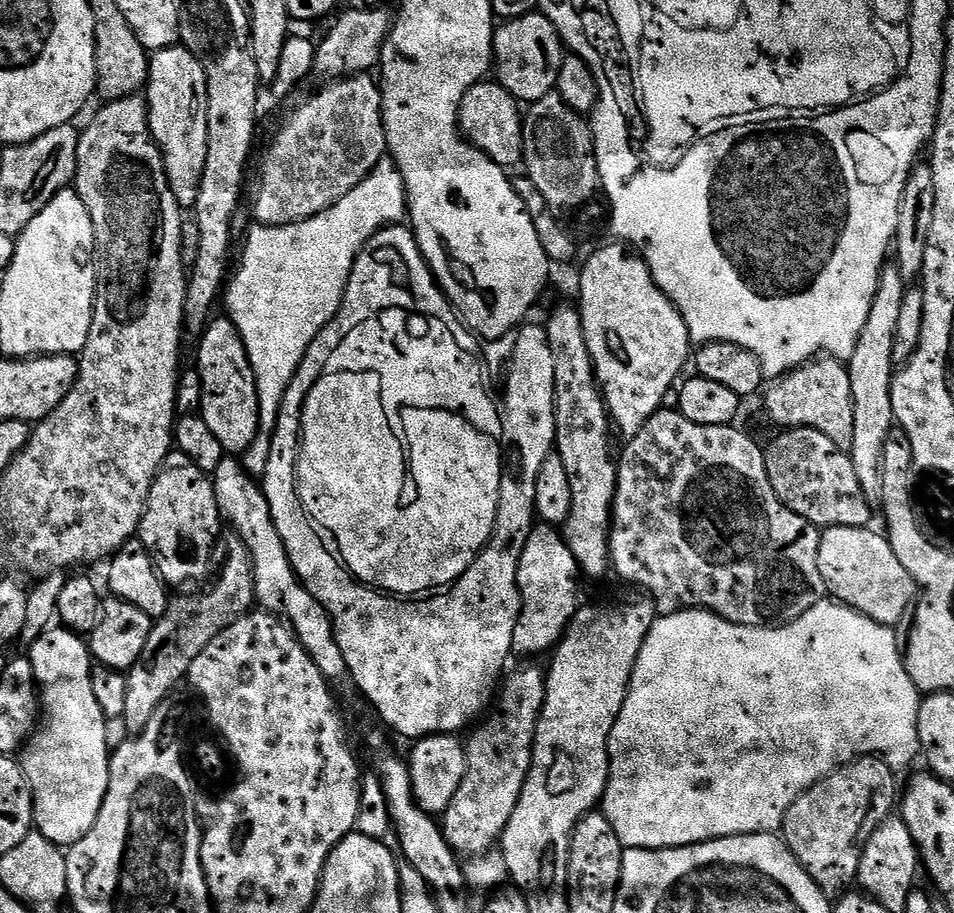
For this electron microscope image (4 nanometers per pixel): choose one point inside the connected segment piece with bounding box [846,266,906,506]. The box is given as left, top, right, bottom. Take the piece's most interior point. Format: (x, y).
(871, 369)

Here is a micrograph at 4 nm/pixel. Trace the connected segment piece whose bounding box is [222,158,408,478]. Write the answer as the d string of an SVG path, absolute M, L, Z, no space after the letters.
M385 158L378 162L378 166L374 166L367 178L354 186L354 190L350 190L350 194L343 196L338 203L331 204L322 214L286 226L256 224L249 230L244 253L240 256L240 265L237 268L235 265L227 281L222 304L228 307L227 319L231 320L244 339L246 354L250 358L250 366L254 370L258 386L260 433L242 456L243 465L253 476L260 478L264 475L272 445L272 431L276 428L282 398L308 353L308 347L317 334L336 317L336 311L344 301L344 288L348 284L357 254L364 249L374 233L399 225L405 219L407 211L408 197L404 195L402 174L395 160Z

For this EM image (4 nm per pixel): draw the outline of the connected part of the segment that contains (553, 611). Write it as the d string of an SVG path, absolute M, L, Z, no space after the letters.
M541 523L533 527L526 538L516 575L520 591L520 617L514 626L512 650L517 657L540 656L543 652L548 654L560 643L578 607L576 576L576 559L574 554L570 554L563 535L550 524Z

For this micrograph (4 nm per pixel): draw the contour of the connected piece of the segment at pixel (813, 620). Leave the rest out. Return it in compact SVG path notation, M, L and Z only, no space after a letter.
M832 598L820 600L813 608L806 610L806 614L802 614L802 618L798 618L789 624L781 624L775 628L751 628L750 626L742 626L729 620L723 620L715 612L707 610L685 610L682 612L669 612L667 614L657 615L656 621L652 624L650 634L638 654L638 662L634 666L632 680L628 684L626 702L614 722L614 730L610 734L610 742L608 743L608 785L604 791L602 811L605 818L610 822L610 826L614 826L614 834L618 834L620 843L624 845L625 849L681 848L682 846L690 846L691 844L701 844L707 840L717 840L723 836L744 836L747 832L772 832L783 825L784 816L802 793L807 792L808 789L812 788L816 783L824 779L824 777L829 776L831 772L835 772L836 769L841 768L843 764L849 764L851 760L861 756L877 755L881 760L885 760L894 770L910 767L915 762L916 756L918 760L918 757L921 755L920 739L918 738L918 710L920 709L922 693L919 688L914 686L914 682L906 670L901 641L899 644L896 641L895 634L892 632L895 631L889 625L874 622L869 616L864 616L858 610L849 608L847 604L841 604Z

